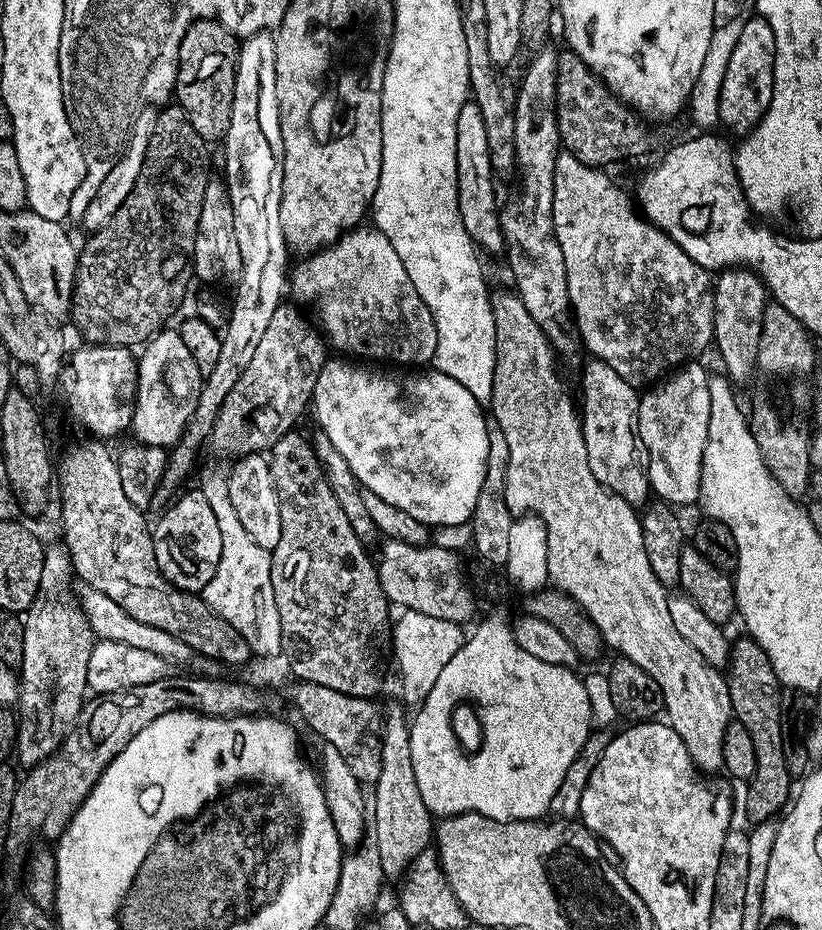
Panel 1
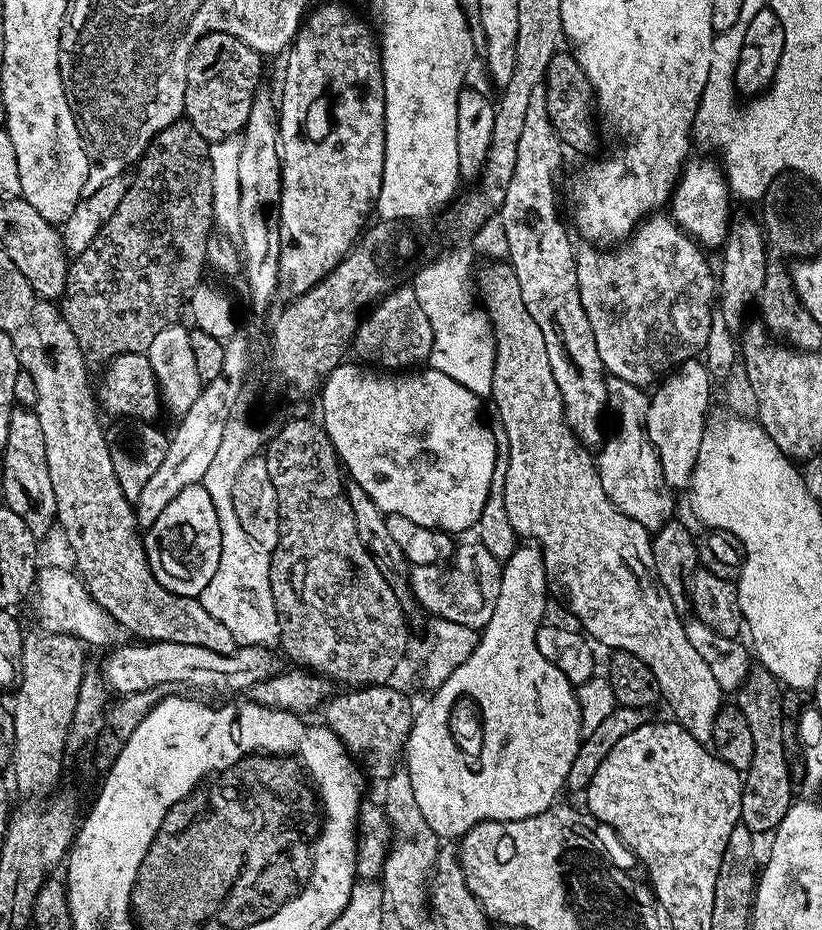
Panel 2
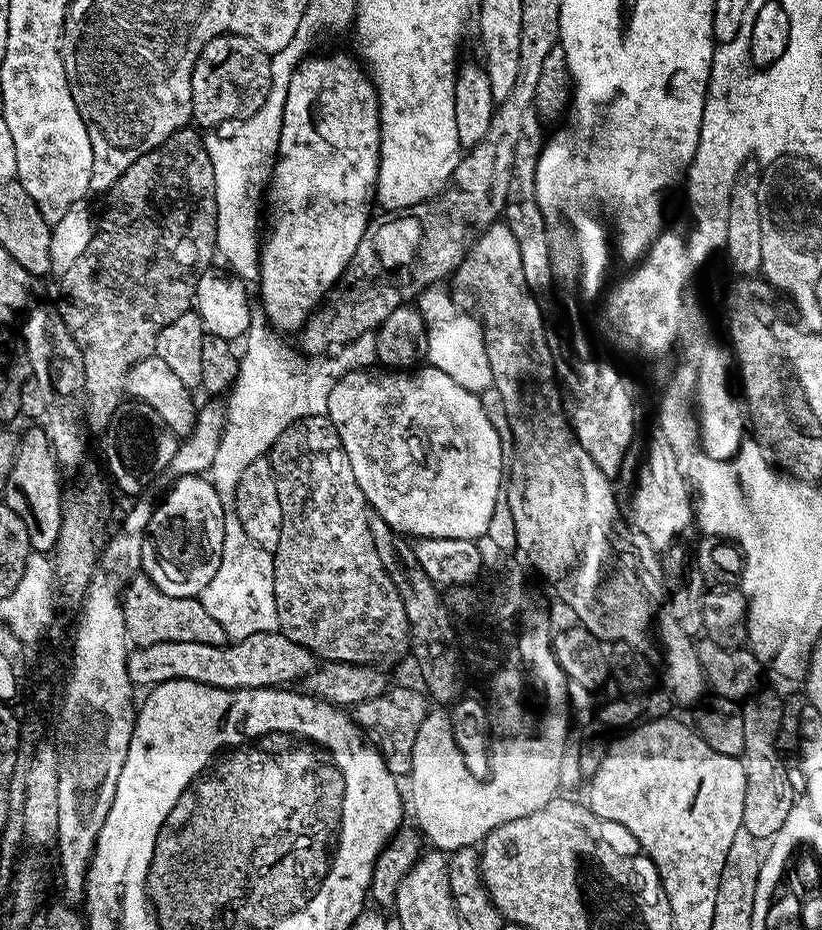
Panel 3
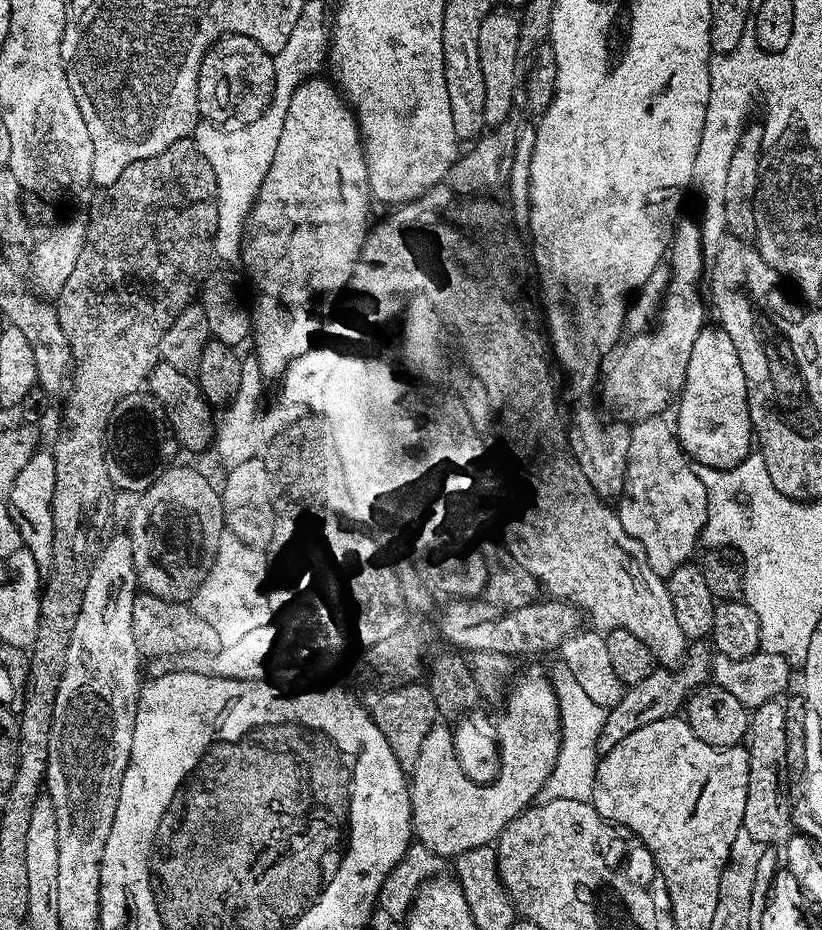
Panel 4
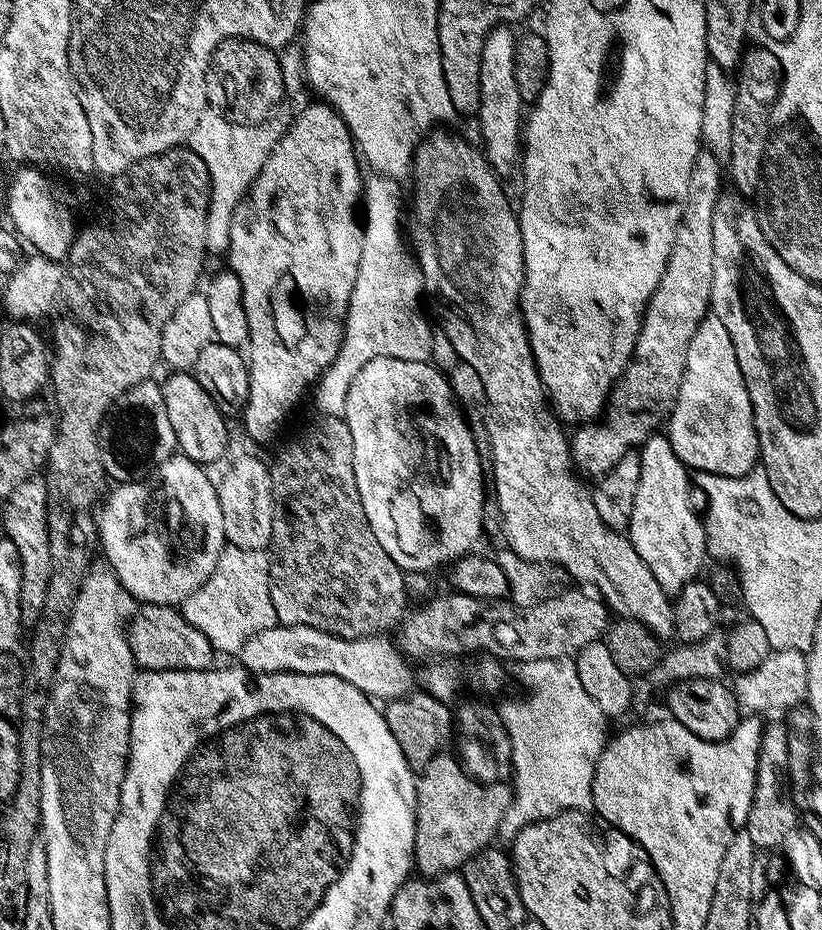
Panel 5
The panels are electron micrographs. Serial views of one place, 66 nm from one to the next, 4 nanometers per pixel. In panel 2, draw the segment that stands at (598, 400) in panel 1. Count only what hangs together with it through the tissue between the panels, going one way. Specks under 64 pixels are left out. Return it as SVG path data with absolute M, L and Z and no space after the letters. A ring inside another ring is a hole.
M615 378L607 381L607 407L616 411L616 429L603 441L595 457L596 472L602 482L602 490L606 498L626 518L638 522L646 529L661 528L666 521L673 519L673 489L662 478L662 466L658 454L644 429L642 410L647 409L649 397L643 387ZM645 392L645 396L644 396Z

